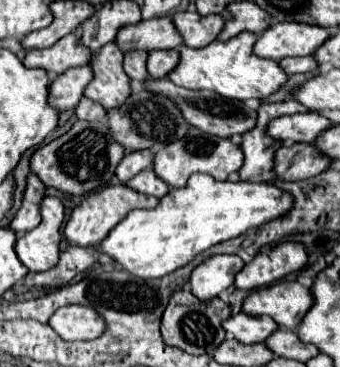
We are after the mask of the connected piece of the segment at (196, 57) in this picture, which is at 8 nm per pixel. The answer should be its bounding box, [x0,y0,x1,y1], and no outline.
[167,31,287,101]

